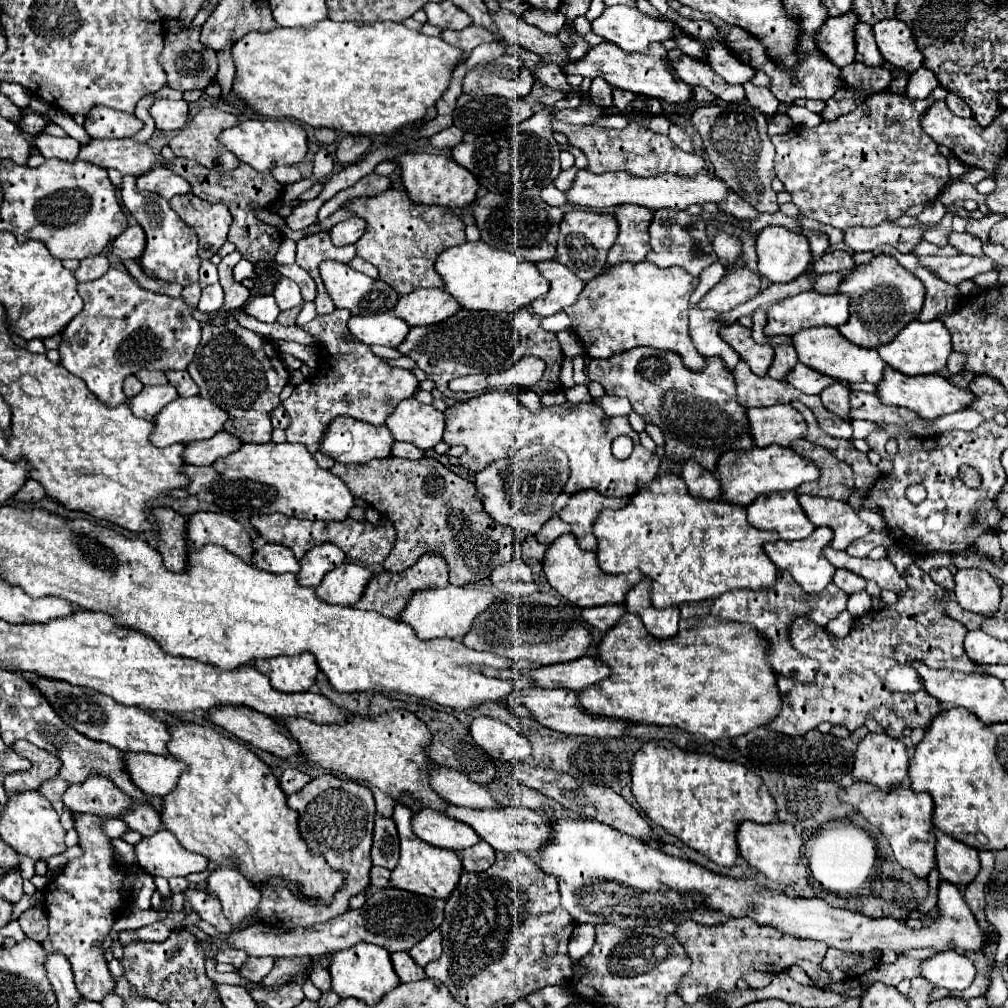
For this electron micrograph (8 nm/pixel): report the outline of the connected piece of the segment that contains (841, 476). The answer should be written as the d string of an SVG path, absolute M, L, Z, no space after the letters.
M793 440L791 446L799 456L813 460L821 472L821 476L815 482L801 484L801 488L797 488L797 494L813 494L823 498L847 500L855 492L851 468L845 462L831 456L829 450L819 448L807 440Z

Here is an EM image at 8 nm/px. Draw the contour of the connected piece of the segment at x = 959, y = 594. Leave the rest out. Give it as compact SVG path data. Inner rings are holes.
M959 570L955 574L955 600L963 610L993 616L999 608L1001 586L985 570Z

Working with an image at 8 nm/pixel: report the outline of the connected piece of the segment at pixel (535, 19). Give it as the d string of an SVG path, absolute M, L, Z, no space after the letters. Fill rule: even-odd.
M529 8L529 24L541 28L545 34L557 34L561 26L565 24L565 16L561 12L541 12L535 8Z

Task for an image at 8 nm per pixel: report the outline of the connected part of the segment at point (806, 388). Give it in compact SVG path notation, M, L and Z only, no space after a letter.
M795 364L793 372L789 372L789 376L785 376L785 382L789 382L793 388L797 388L805 394L819 394L823 388L827 388L839 380L833 380L829 376L821 376L819 372L813 372L805 364Z

